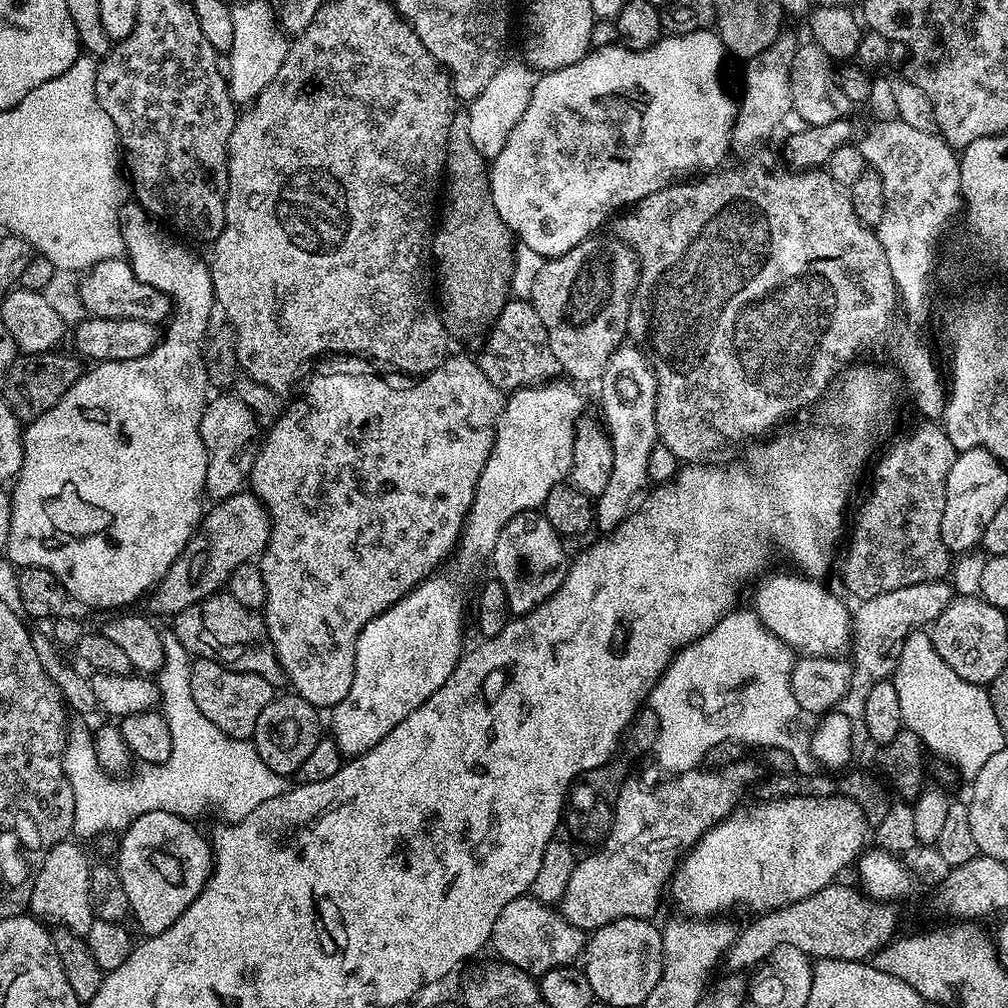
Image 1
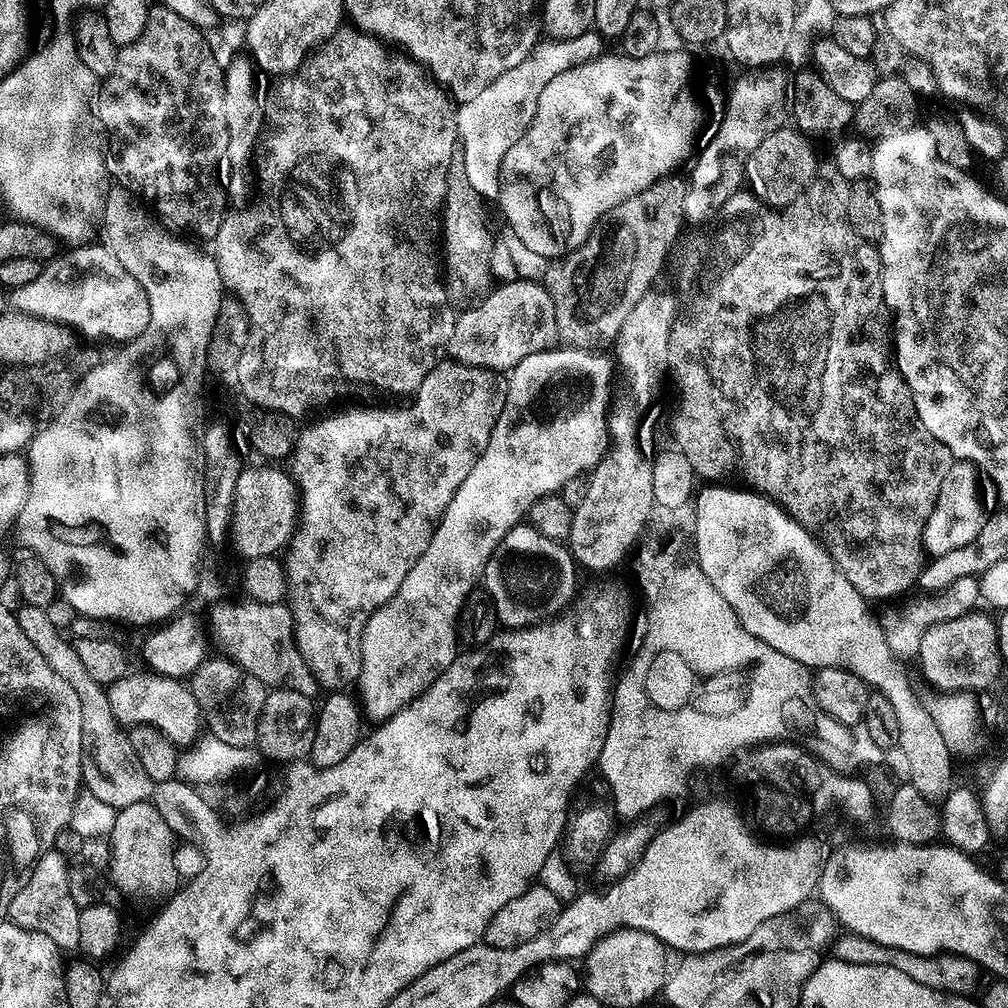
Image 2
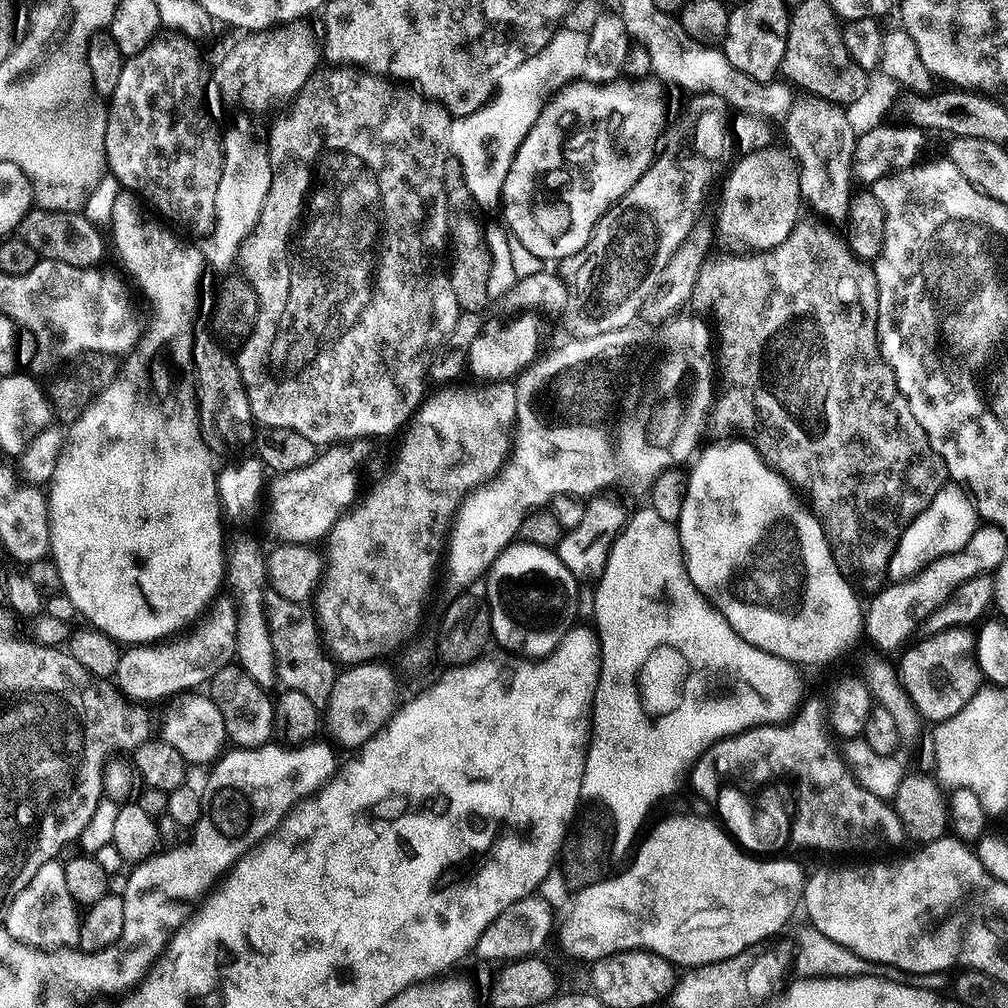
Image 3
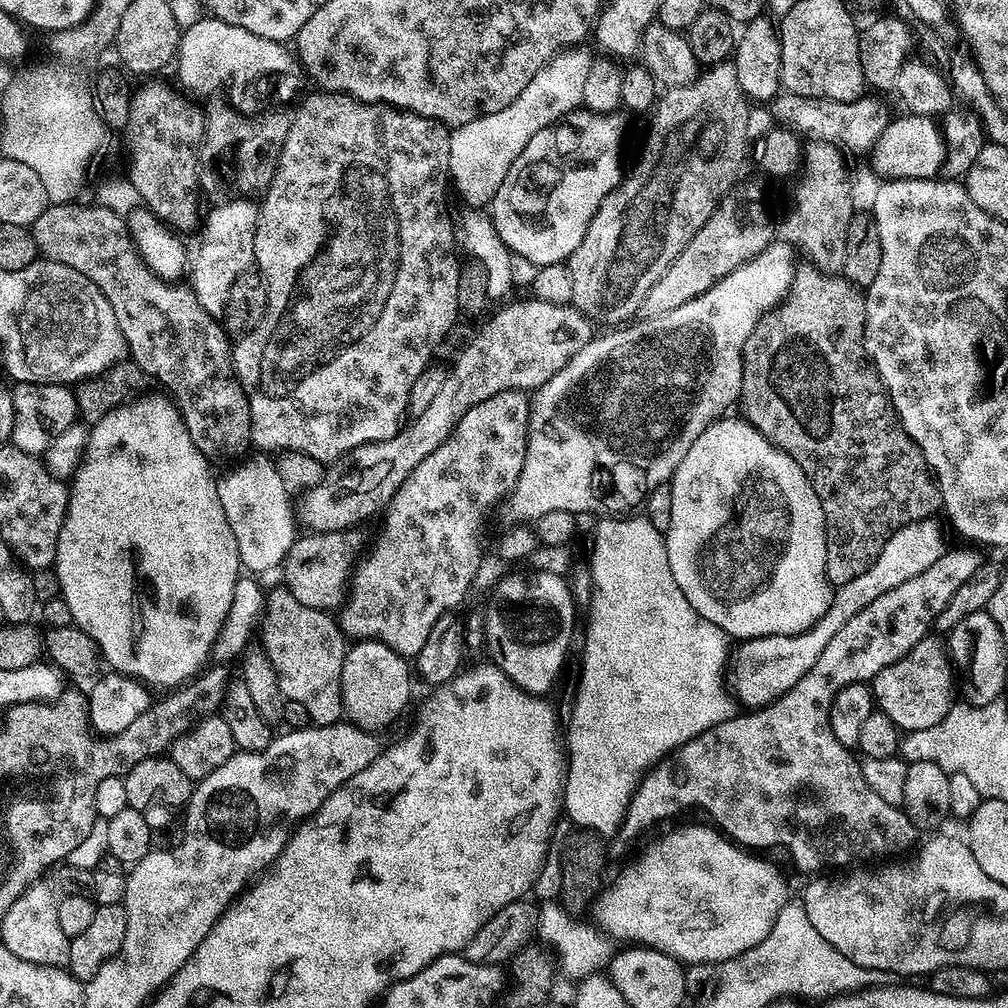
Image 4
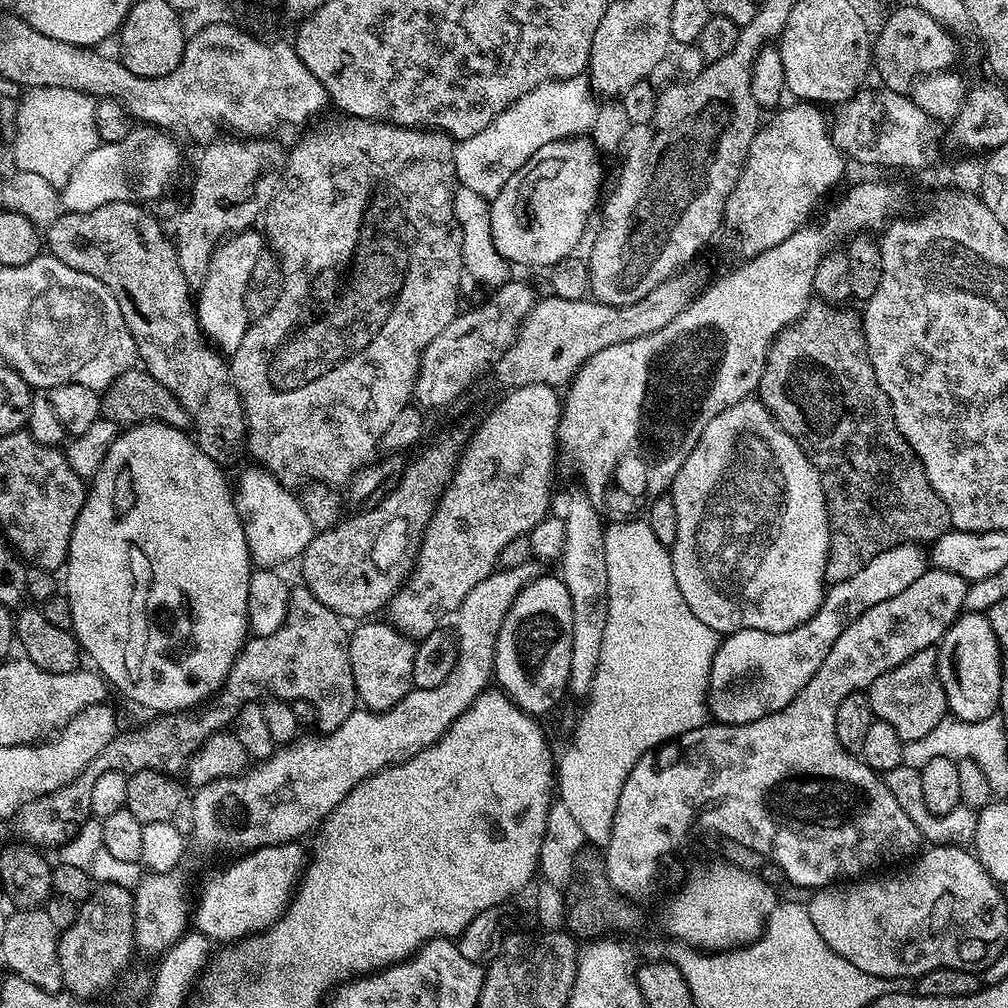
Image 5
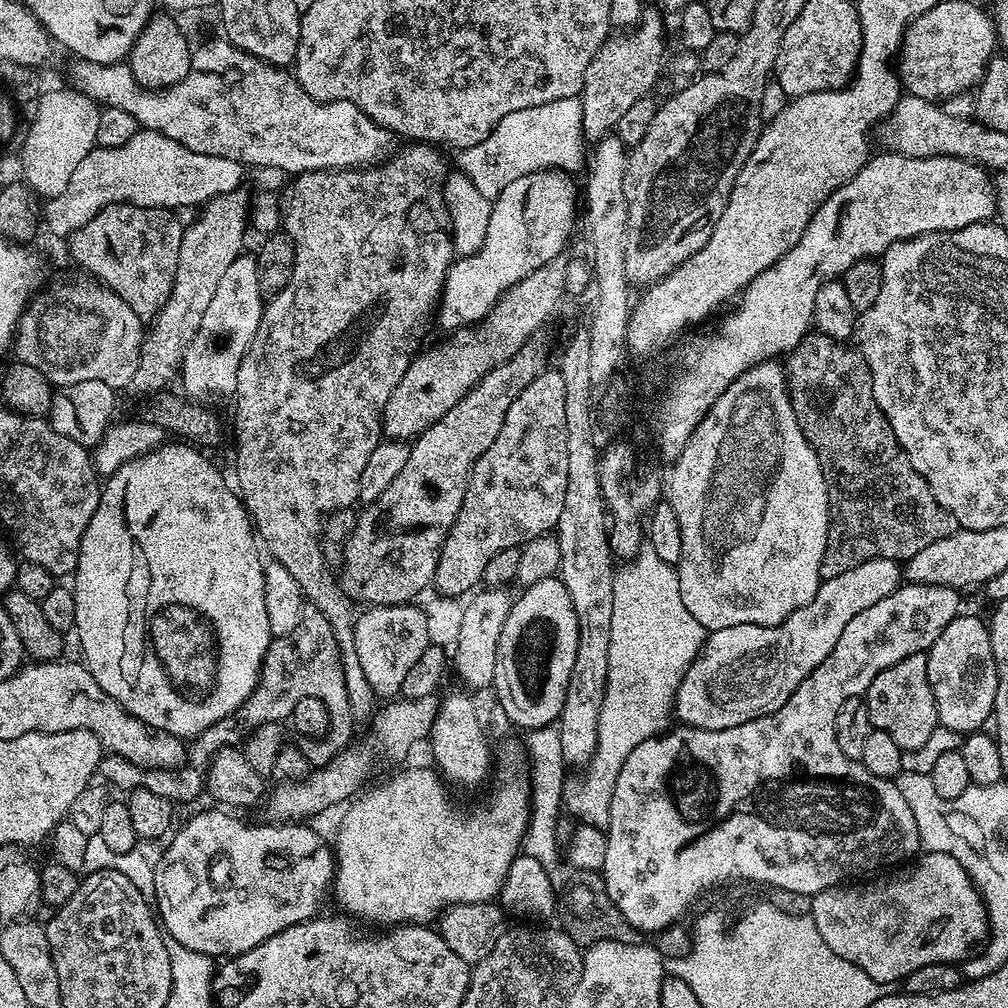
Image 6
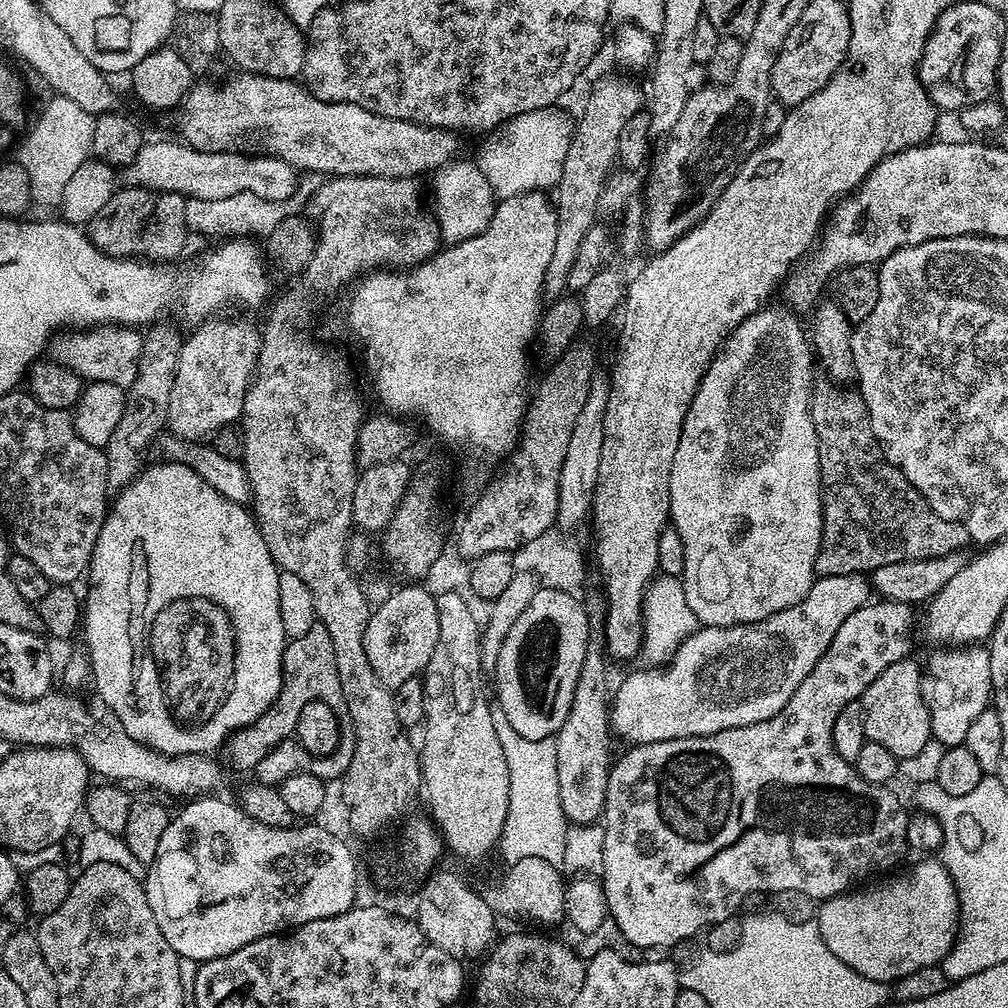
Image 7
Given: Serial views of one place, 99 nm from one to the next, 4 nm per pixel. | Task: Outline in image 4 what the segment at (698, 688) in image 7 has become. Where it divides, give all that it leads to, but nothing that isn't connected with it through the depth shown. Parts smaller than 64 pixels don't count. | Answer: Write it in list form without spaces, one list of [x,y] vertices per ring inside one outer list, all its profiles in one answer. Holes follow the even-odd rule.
[[[929,518],[902,526],[902,530],[898,530],[892,535],[890,542],[882,546],[882,554],[878,554],[866,574],[858,574],[858,578],[835,589],[827,614],[807,632],[799,632],[796,636],[763,636],[743,641],[739,645],[740,649],[737,652],[735,649],[734,652],[734,690],[739,701],[750,704],[748,706],[755,710],[783,696],[809,672],[814,662],[818,662],[818,654],[826,650],[826,642],[830,642],[830,638],[834,638],[834,634],[838,634],[838,630],[842,630],[842,626],[846,626],[846,622],[850,622],[854,614],[870,606],[874,598],[882,598],[886,590],[894,590],[894,586],[902,586],[902,582],[914,578],[914,574],[922,574],[922,570],[934,566],[934,562],[938,562],[938,558],[942,558],[946,550],[944,532],[938,521],[939,519]]]

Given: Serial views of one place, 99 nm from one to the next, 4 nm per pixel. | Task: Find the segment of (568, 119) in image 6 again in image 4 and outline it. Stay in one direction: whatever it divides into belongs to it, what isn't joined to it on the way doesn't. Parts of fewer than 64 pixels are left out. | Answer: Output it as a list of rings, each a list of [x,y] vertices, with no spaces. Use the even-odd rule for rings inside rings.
[[[571,46],[558,53],[534,74],[510,106],[494,114],[480,116],[470,123],[461,124],[451,131],[449,175],[454,181],[455,189],[457,186],[468,205],[491,205],[494,194],[509,173],[510,166],[534,134],[583,105],[585,83],[594,60],[594,54],[584,47],[586,46]]]

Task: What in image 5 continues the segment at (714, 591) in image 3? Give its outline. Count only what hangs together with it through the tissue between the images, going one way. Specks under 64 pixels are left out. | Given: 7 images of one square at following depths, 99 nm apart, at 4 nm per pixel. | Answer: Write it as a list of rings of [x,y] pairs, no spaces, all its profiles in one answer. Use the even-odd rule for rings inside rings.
[[[756,402],[744,404],[744,408],[748,408],[748,412],[756,412],[756,420],[760,420],[760,424],[752,424],[752,428],[764,428],[760,436],[768,436],[768,444],[760,444],[760,456],[756,456],[756,452],[744,452],[744,448],[756,448],[756,444],[744,444],[744,436],[740,436],[740,432],[732,428],[732,412],[722,411],[707,421],[694,450],[690,450],[686,462],[682,462],[678,474],[671,482],[670,494],[674,498],[674,510],[678,510],[678,538],[670,546],[674,578],[678,578],[678,590],[682,590],[682,598],[686,598],[686,606],[690,606],[693,614],[718,634],[737,632],[743,628],[785,632],[794,630],[799,624],[805,624],[820,609],[820,603],[824,600],[826,591],[824,571],[828,561],[828,543],[830,542],[828,503],[824,497],[820,472],[812,465],[812,459],[800,447],[800,443],[784,428],[772,428],[772,424],[768,424],[770,416],[764,416],[764,412],[756,408]]]

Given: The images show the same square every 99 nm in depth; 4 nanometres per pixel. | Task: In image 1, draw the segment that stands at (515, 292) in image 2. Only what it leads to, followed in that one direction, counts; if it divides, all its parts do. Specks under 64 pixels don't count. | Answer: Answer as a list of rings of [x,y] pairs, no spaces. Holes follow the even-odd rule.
[[[509,299],[486,339],[488,341],[484,344],[484,353],[478,356],[478,363],[486,378],[490,378],[490,382],[494,382],[498,389],[515,390],[535,386],[561,375],[560,363],[554,358],[548,345],[546,326],[538,316],[538,310],[527,299]]]

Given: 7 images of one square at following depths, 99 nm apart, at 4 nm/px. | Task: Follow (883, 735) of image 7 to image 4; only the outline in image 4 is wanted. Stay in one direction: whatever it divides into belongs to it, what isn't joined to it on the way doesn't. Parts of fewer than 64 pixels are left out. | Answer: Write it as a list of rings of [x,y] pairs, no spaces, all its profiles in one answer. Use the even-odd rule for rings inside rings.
[[[932,634],[925,636],[901,660],[886,666],[886,670],[870,681],[875,707],[887,714],[901,733],[923,730],[943,722],[957,699],[952,660],[943,642],[935,638],[940,639]]]

